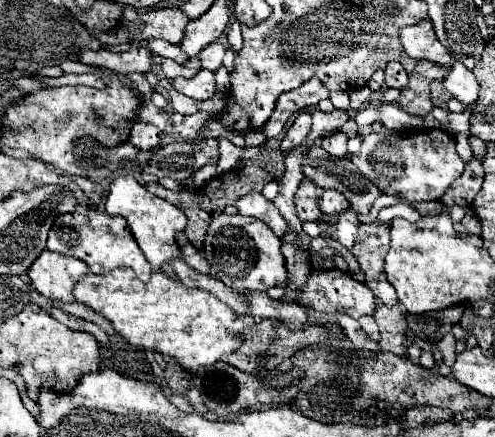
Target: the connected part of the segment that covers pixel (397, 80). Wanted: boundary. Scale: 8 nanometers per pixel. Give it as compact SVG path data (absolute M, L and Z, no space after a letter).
M390 61L384 69L386 73L386 85L394 87L394 89L402 89L408 85L408 73L404 71L404 67L400 67L400 63Z

